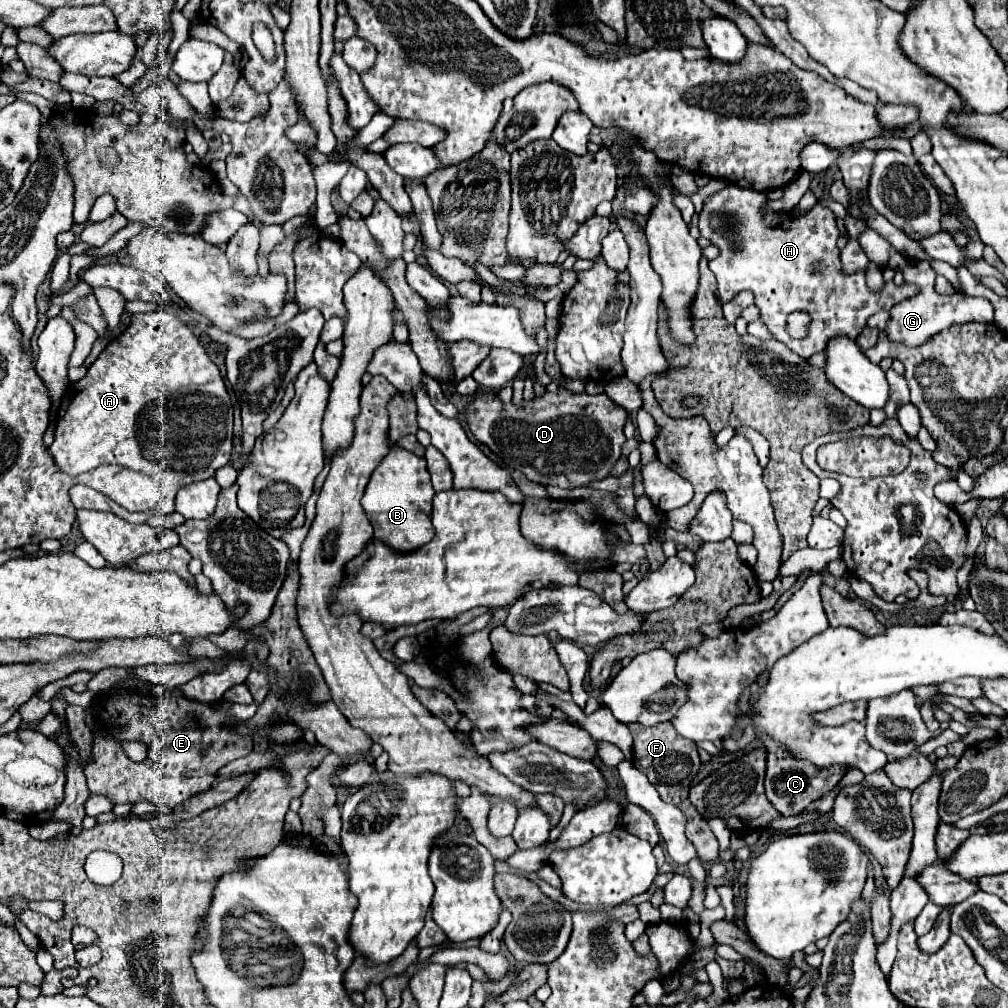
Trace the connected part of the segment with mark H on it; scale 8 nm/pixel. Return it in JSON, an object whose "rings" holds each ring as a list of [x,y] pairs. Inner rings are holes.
{"rings":[[[734,187],[726,197],[710,199],[700,213],[700,233],[720,247],[720,255],[708,261],[710,271],[718,281],[718,299],[726,301],[726,295],[750,289],[756,297],[756,305],[762,311],[762,321],[770,333],[782,341],[788,349],[800,357],[810,357],[824,351],[826,341],[834,333],[844,333],[852,339],[860,335],[866,327],[866,319],[878,309],[890,309],[894,303],[912,297],[918,289],[914,285],[902,283],[894,285],[892,281],[884,285],[882,293],[874,295],[864,281],[864,271],[854,275],[842,275],[840,271],[840,253],[836,247],[838,229],[836,217],[828,207],[816,205],[804,217],[796,219],[788,213],[760,211],[760,205],[766,201],[762,193],[750,193],[748,189]],[[711,213],[726,213],[735,220],[728,232],[716,231],[710,227]],[[724,233],[734,233],[734,240],[741,245],[740,249],[730,253],[730,245]],[[818,263],[812,271],[812,265]],[[794,311],[806,311],[812,321],[808,325],[808,335],[804,339],[794,339],[788,335],[788,315]]]}

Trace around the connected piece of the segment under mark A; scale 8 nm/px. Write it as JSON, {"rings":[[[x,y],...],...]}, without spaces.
{"rings":[[[160,309],[152,313],[138,313],[132,315],[128,329],[116,337],[88,367],[86,377],[66,389],[66,395],[58,409],[54,443],[48,449],[58,469],[72,477],[104,463],[116,463],[140,473],[148,473],[148,477],[158,487],[158,503],[152,511],[126,511],[124,507],[112,503],[108,497],[86,485],[74,485],[70,489],[70,499],[76,509],[84,507],[110,511],[128,523],[148,523],[155,513],[174,512],[178,489],[214,477],[214,473],[230,461],[232,401],[218,365],[210,359],[202,339],[194,335],[188,325],[182,325]]]}

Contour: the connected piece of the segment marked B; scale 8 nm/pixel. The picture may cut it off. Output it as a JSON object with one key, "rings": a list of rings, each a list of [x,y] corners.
{"rings":[[[394,445],[394,449],[390,449],[380,465],[374,469],[362,497],[362,507],[374,525],[376,539],[386,541],[396,551],[412,551],[434,537],[434,527],[430,523],[432,497],[434,491],[430,473],[426,469],[426,459],[400,445]]]}

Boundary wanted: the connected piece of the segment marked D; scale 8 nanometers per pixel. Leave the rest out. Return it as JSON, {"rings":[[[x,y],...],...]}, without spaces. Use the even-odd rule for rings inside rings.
{"rings":[[[564,387],[522,405],[502,403],[492,393],[478,393],[468,409],[468,427],[474,437],[502,457],[510,471],[522,471],[530,481],[562,489],[586,487],[610,475],[626,441],[622,431],[626,419],[626,409],[606,395],[572,393]]]}

